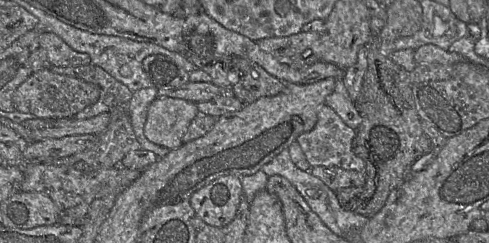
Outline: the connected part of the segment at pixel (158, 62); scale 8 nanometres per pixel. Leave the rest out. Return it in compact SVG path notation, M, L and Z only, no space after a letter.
M161 54L147 56L143 69L157 89L176 88L189 82L189 73Z

